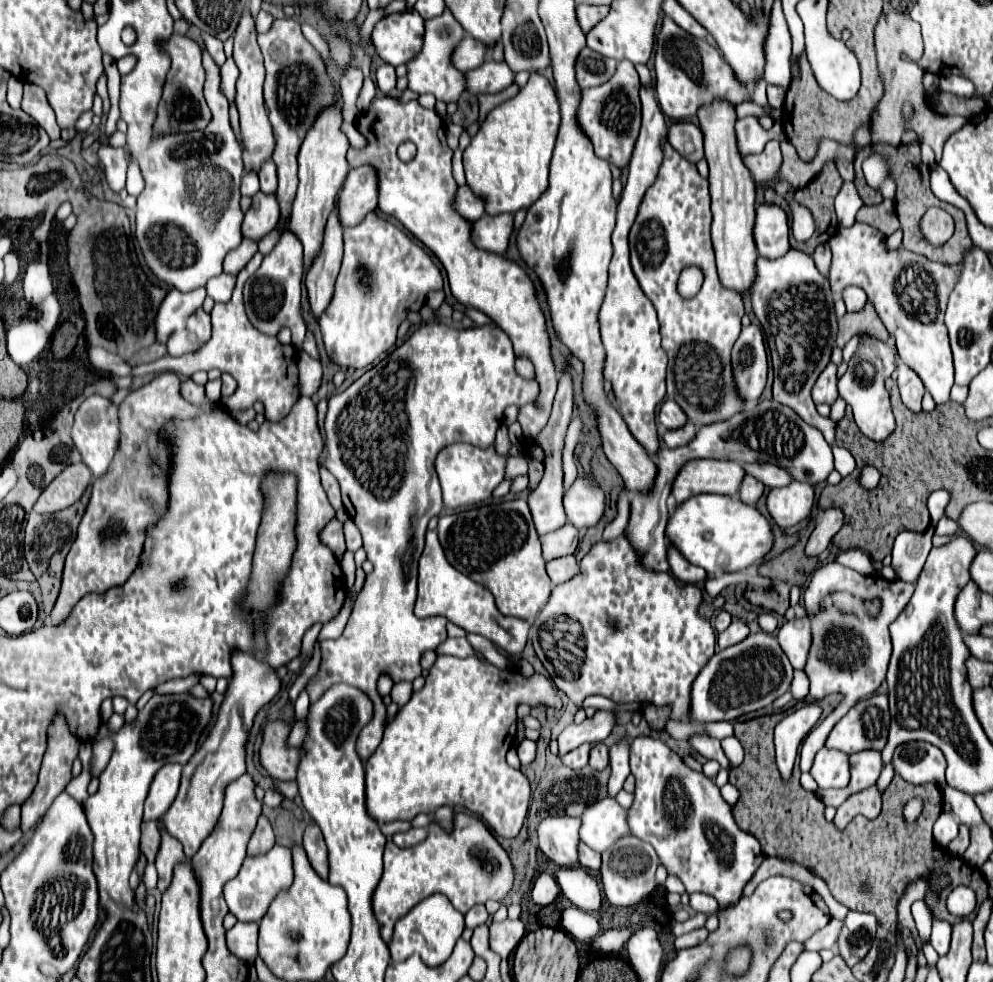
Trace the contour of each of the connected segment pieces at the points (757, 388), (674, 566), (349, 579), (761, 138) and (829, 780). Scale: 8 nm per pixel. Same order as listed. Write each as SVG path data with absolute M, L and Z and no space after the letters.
M750 324L742 328L742 333L732 349L734 379L740 387L740 395L748 405L756 403L766 385L768 359L763 331L760 326Z
M668 545L668 563L670 563L672 575L684 583L702 583L706 579L706 571L684 561L684 557L680 557L680 553L672 549L672 545Z
M346 551L346 553L342 555L340 565L342 565L344 577L346 577L346 587L350 589L350 587L352 587L352 583L354 583L354 571L356 571L356 565L354 565L354 553Z
M746 117L746 119L736 121L734 131L736 131L736 143L738 143L740 155L760 153L764 149L766 141L781 142L787 139L782 122L775 122L772 129L766 130L760 127L756 117Z
M822 747L816 753L810 775L816 779L820 789L840 789L848 785L848 755Z

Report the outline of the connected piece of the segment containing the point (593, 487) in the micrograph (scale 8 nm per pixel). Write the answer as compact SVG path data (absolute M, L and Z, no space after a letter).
M578 477L564 491L564 513L568 523L578 529L588 529L602 519L604 513L604 491L592 481Z

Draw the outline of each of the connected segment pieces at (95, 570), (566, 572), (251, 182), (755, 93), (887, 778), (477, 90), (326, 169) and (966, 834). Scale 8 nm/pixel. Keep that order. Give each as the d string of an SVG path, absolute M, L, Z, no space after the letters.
M168 371L168 373L160 373L158 377L154 377L150 383L142 385L140 389L132 391L120 405L118 405L118 425L120 425L120 443L116 449L116 455L106 471L106 475L94 479L92 483L92 493L90 493L90 501L86 505L84 517L78 525L76 531L76 539L66 555L64 561L64 573L62 573L62 585L60 585L60 595L52 607L52 611L60 611L58 621L54 617L54 625L58 625L70 611L72 605L76 605L76 601L80 601L80 597L84 597L86 593L104 593L108 591L112 585L122 585L132 569L136 569L136 561L140 561L140 553L144 547L144 533L146 527L156 521L160 517L160 513L166 509L166 501L168 501L168 489L164 489L164 485L168 485L168 457L170 451L168 447L158 439L158 431L162 429L162 425L174 417L196 417L202 413L202 409L188 405L182 397L180 397L180 379L176 373Z
M574 555L558 557L558 559L552 559L552 561L546 563L548 577L550 577L550 581L552 581L554 585L572 579L572 577L576 575L576 569L578 569L578 561L576 561Z
M255 171L246 173L241 180L240 192L243 197L253 197L260 190L259 177Z
M761 77L756 81L754 87L752 88L751 95L753 102L758 105L761 105L765 109L765 114L769 115L770 107L767 102L766 88L767 84Z
M888 763L888 765L882 769L882 773L880 773L878 781L876 781L876 787L878 787L878 791L880 791L880 793L884 793L884 789L890 785L892 777L894 777L894 769L892 769L892 765Z
M486 59L478 69L464 73L466 91L470 95L482 95L482 93L500 93L508 85L512 85L514 73L508 69L506 63L496 63L492 59Z
M328 107L324 113L320 113L316 123L308 131L308 135L300 147L300 153L298 153L300 185L298 185L298 193L296 193L296 201L292 207L292 217L290 217L288 229L300 239L300 243L304 247L304 271L308 271L312 267L314 259L320 255L328 215L332 213L332 209L336 205L336 195L350 169L346 163L346 151L348 151L350 143L346 139L346 135L340 131L340 125L342 125L340 109Z
M960 825L960 835L958 835L946 849L948 849L948 853L954 855L954 857L962 857L964 851L968 849L968 845L970 845L970 831L968 831L968 827Z

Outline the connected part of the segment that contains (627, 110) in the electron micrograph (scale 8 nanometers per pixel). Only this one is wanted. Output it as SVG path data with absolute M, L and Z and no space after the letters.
M620 61L614 77L610 77L606 83L580 91L580 105L576 113L578 125L582 133L592 141L596 155L610 165L616 165L618 169L624 169L630 163L634 143L638 139L642 121L642 105L638 91L640 79L630 61Z

